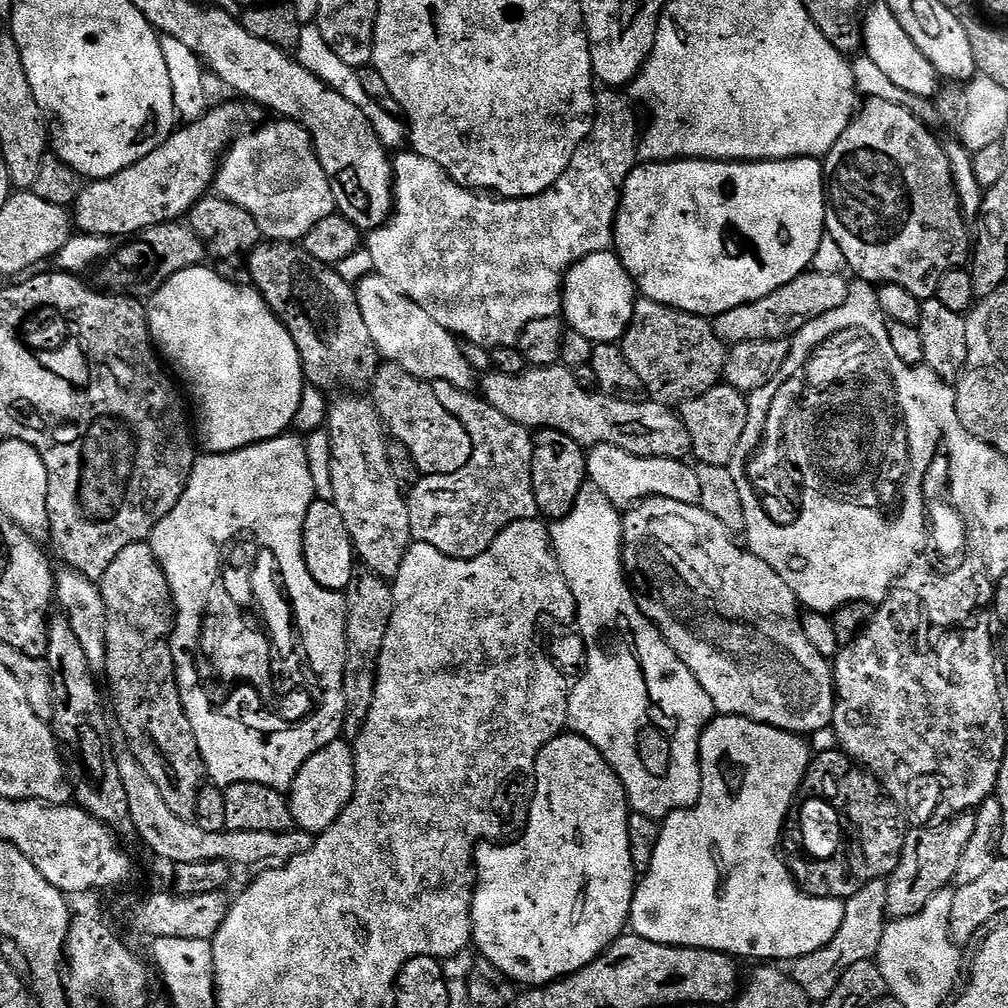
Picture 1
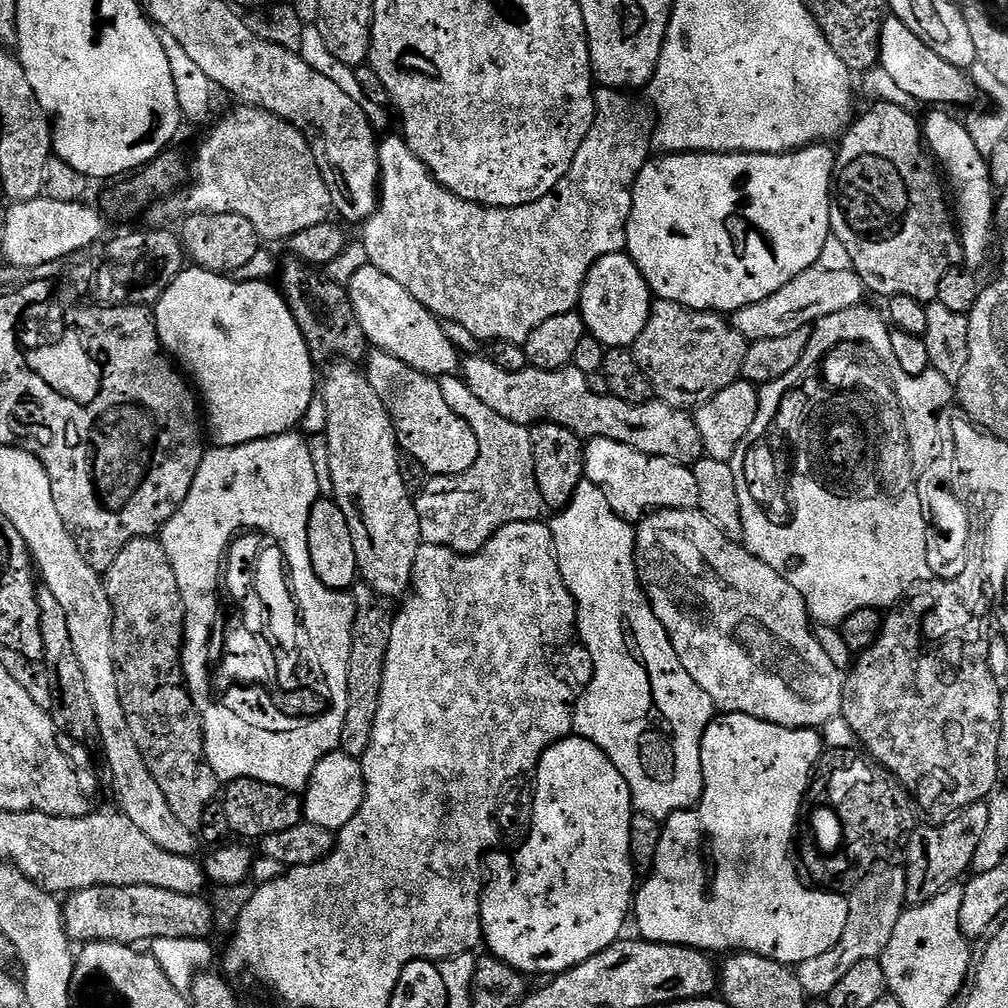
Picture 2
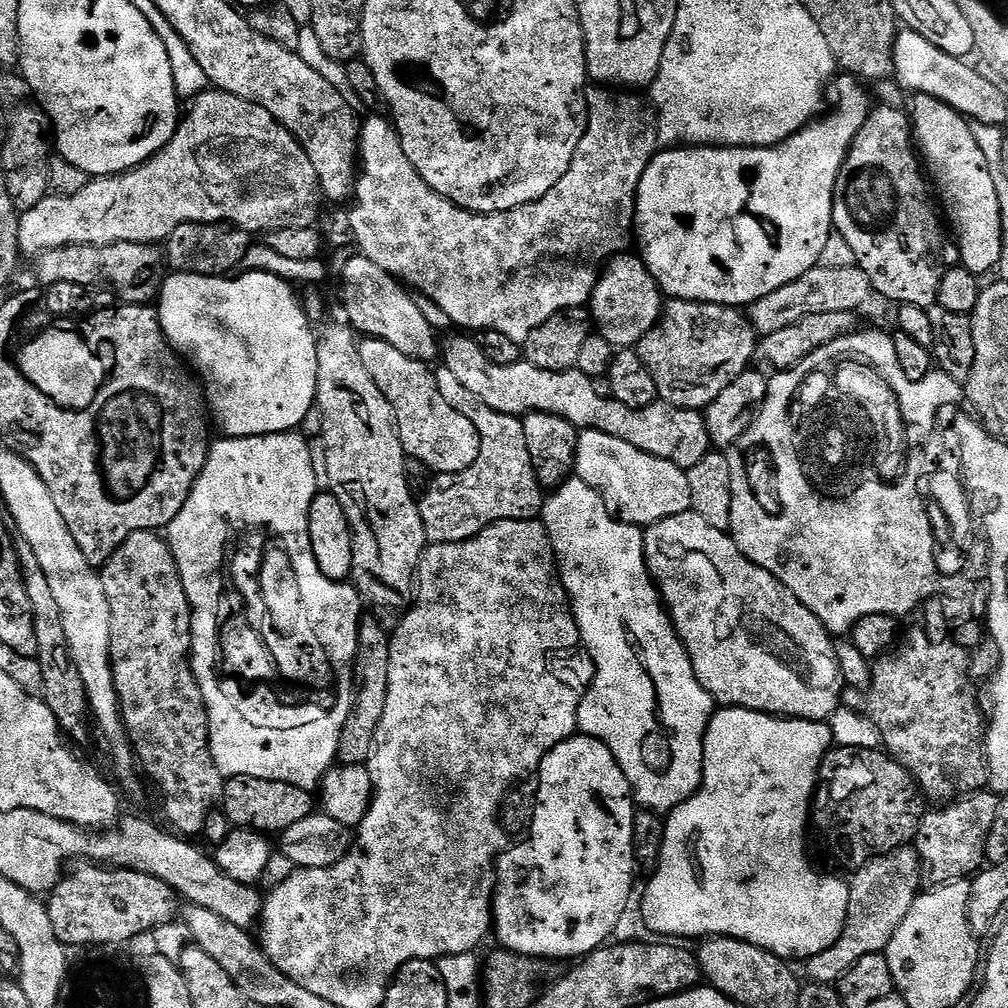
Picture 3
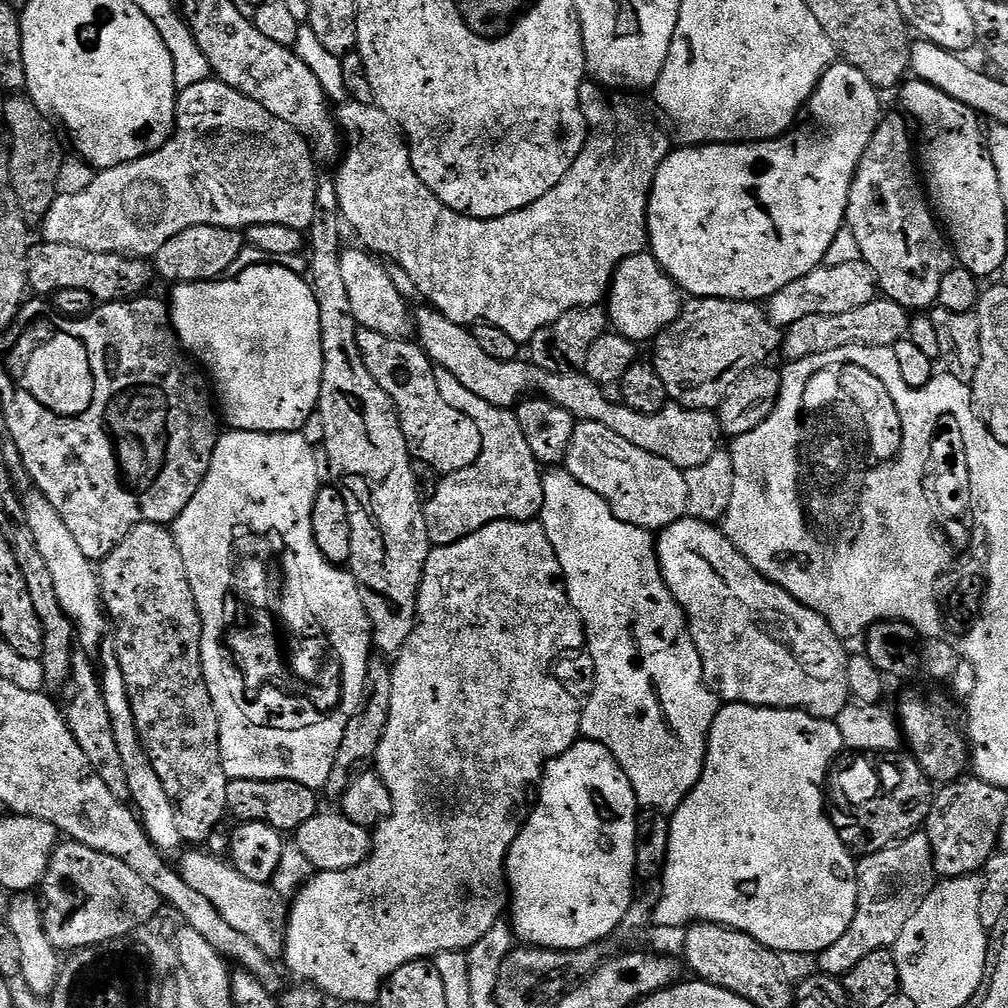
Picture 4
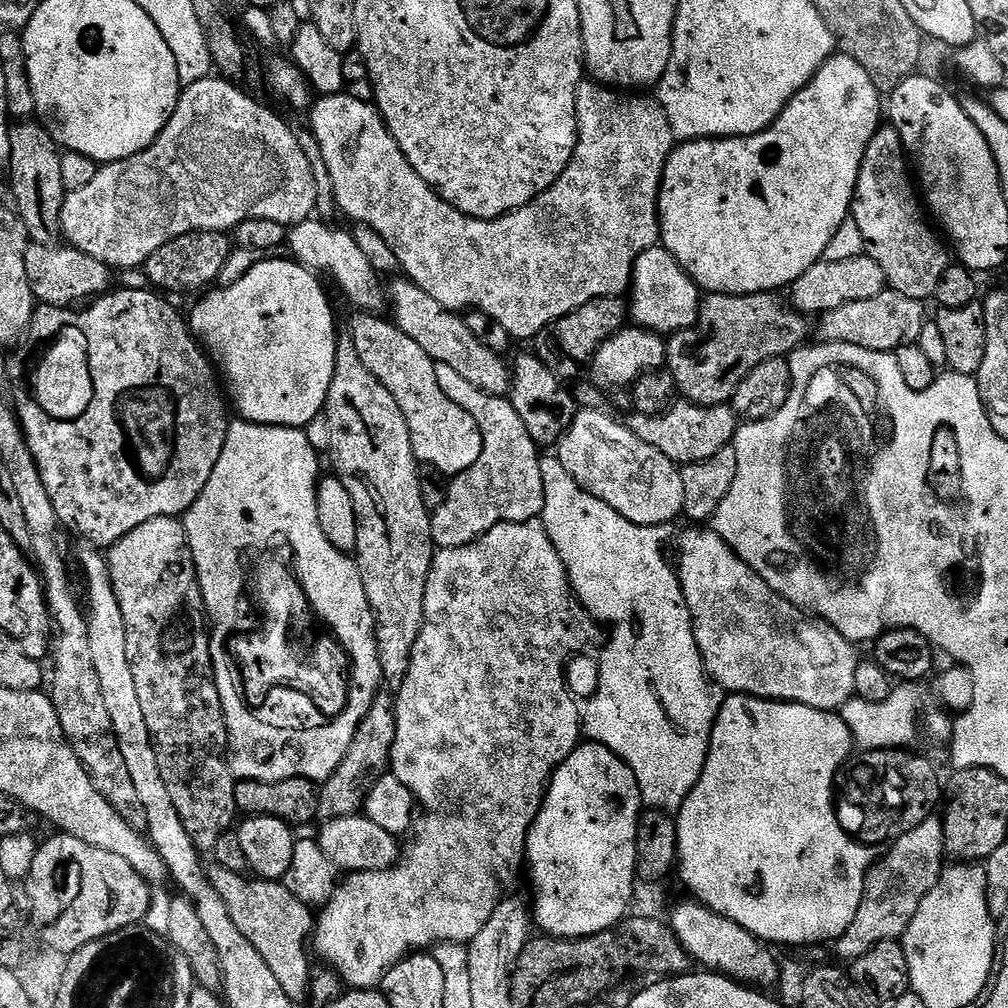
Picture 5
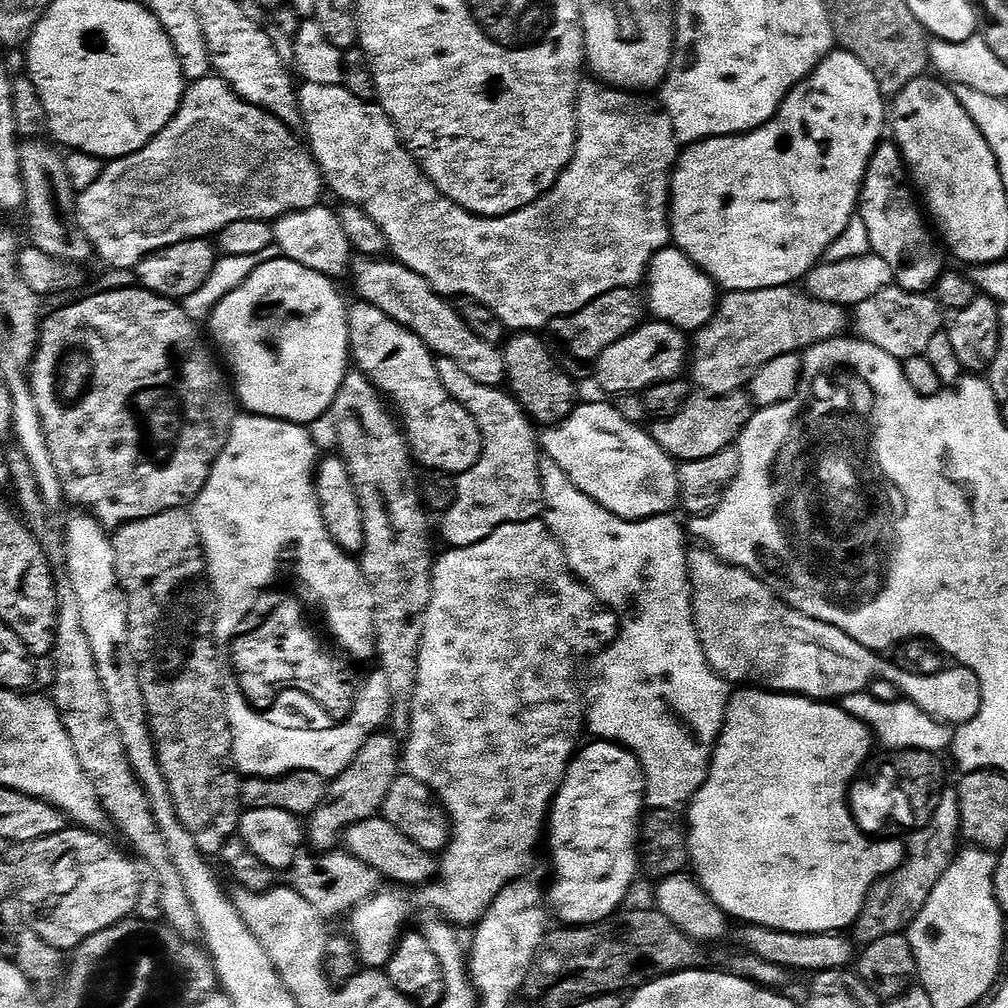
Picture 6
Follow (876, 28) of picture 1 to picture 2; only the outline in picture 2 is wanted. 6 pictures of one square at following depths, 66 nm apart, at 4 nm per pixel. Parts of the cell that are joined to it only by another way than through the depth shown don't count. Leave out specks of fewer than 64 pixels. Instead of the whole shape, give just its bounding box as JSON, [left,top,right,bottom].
[879,15,978,105]

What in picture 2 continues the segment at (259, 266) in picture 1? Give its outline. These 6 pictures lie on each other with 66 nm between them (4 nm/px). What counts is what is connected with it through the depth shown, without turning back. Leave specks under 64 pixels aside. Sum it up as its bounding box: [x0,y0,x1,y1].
[278,258,370,362]

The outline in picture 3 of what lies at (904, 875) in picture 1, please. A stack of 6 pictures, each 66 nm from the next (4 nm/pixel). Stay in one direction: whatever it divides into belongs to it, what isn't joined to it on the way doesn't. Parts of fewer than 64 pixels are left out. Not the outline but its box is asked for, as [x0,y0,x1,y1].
[914,790,1000,885]

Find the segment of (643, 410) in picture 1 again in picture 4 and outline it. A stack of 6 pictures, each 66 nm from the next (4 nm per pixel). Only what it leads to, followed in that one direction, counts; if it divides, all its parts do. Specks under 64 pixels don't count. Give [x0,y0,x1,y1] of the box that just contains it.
[414,306,722,470]

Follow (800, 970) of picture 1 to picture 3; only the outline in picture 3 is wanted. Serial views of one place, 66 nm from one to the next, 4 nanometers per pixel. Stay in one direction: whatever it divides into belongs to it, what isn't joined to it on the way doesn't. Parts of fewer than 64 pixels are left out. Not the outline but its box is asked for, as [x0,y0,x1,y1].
[807,846,922,985]

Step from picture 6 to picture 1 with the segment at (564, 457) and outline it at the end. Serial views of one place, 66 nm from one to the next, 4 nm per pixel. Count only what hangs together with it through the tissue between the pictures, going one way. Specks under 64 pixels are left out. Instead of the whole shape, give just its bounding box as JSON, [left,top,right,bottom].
[587,444,702,510]

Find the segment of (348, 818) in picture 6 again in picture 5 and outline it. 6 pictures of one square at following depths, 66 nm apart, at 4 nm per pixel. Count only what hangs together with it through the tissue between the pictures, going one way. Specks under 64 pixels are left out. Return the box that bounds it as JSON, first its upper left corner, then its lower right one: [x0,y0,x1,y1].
[320,690,396,821]

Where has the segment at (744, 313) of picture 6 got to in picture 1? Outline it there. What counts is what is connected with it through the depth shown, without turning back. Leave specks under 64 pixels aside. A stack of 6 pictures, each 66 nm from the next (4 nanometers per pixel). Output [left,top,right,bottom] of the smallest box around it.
[622,298,729,406]

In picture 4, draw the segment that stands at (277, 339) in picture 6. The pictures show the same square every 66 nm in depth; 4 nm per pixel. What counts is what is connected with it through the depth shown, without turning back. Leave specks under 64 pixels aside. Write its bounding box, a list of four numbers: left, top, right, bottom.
[171,262,324,432]

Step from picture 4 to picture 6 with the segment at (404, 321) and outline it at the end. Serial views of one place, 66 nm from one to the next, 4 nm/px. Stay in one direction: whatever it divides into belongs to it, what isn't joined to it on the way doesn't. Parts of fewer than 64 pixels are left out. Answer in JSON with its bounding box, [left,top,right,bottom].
[274,207,354,278]

